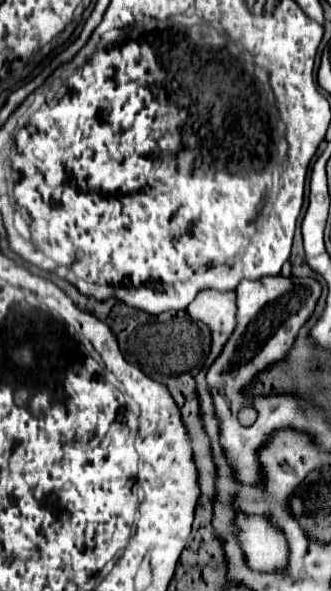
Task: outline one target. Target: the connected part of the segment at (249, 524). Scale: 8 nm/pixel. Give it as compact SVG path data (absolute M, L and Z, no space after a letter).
M239 514L237 524L239 524L239 540L241 540L243 550L245 550L245 560L251 568L255 568L255 570L275 570L275 568L285 566L285 562L287 562L285 538L265 516Z

